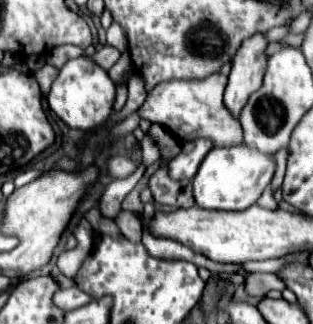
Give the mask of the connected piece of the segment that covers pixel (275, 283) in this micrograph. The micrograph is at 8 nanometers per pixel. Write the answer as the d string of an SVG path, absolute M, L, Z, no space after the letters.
M246 273L244 289L254 299L264 299L268 291L272 291L272 289L282 291L284 287L286 285L282 283L282 279L274 273Z

